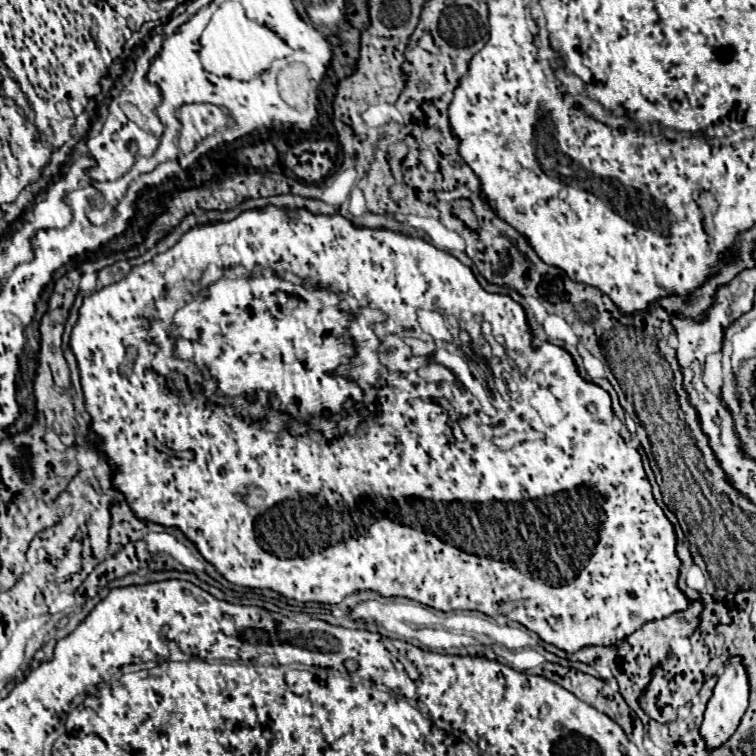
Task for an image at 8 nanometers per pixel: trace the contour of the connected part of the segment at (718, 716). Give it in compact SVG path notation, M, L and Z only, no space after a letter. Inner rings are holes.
M734 655L724 663L724 667L720 671L718 683L714 687L714 693L712 693L712 697L708 701L708 707L706 707L706 713L704 713L704 723L700 727L700 733L706 739L708 747L718 747L718 745L722 745L724 741L728 741L732 737L732 733L736 731L744 711L748 709L748 695L750 695L748 671L742 663L742 657Z

